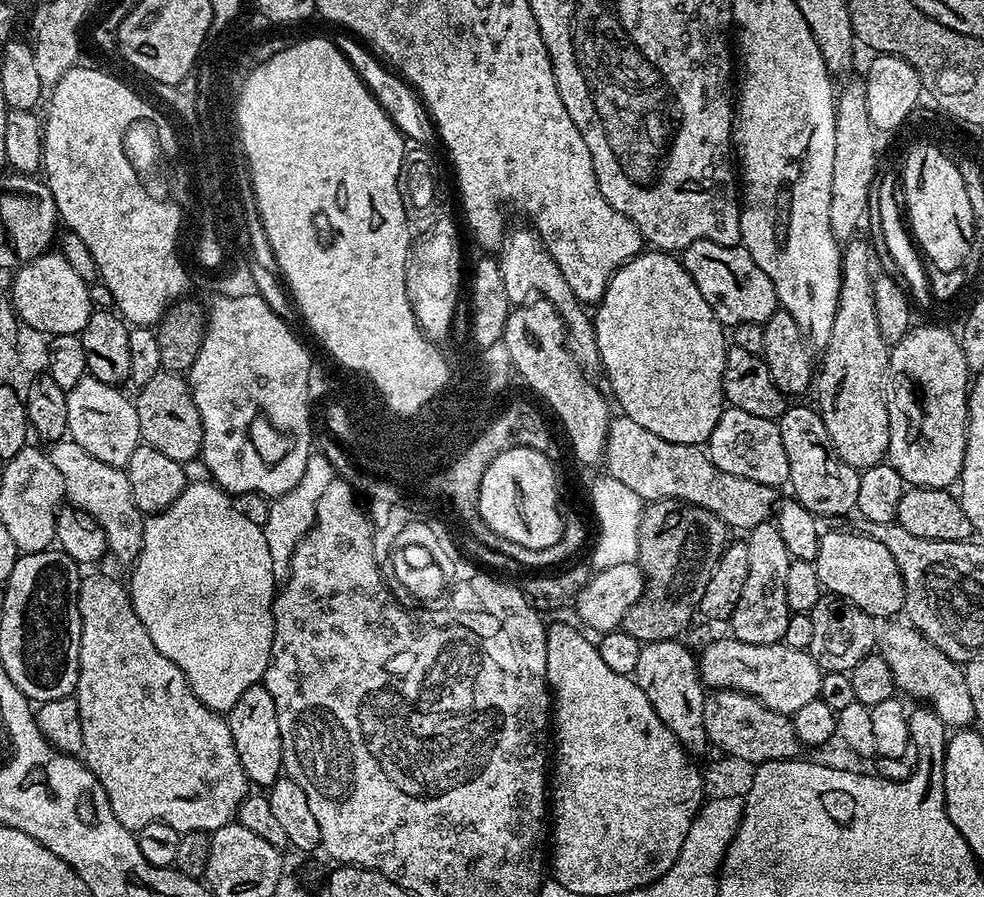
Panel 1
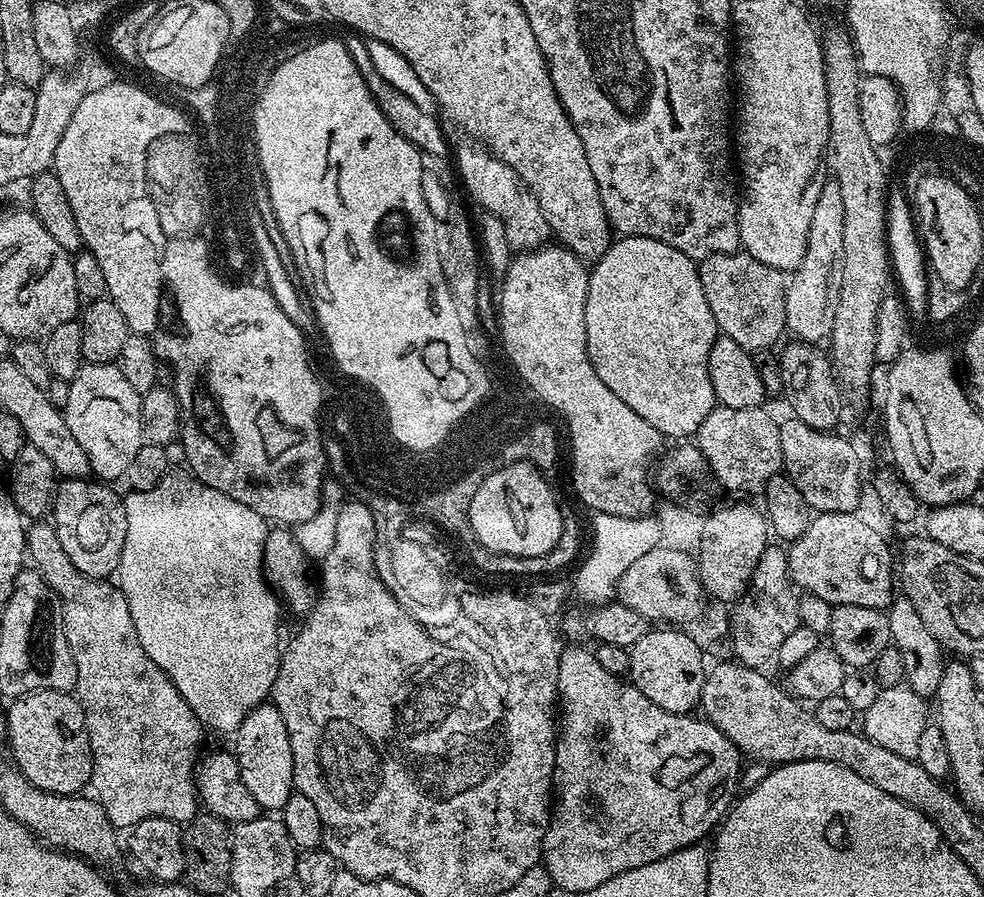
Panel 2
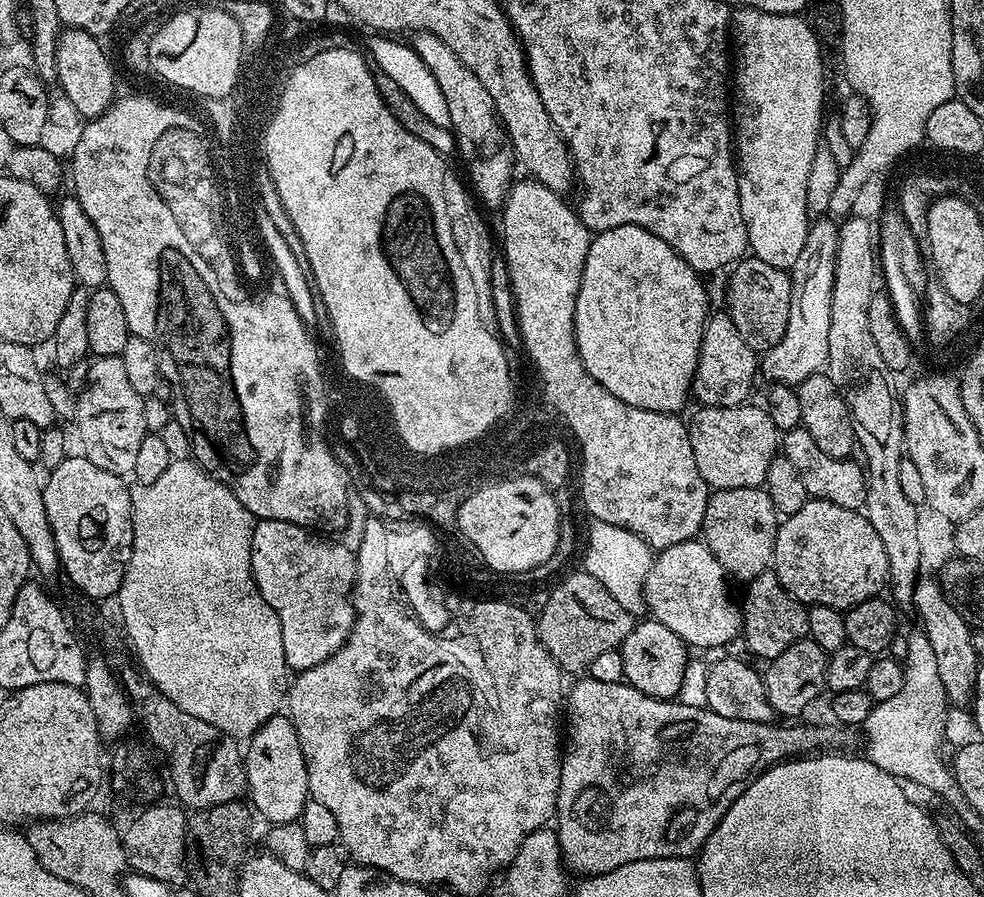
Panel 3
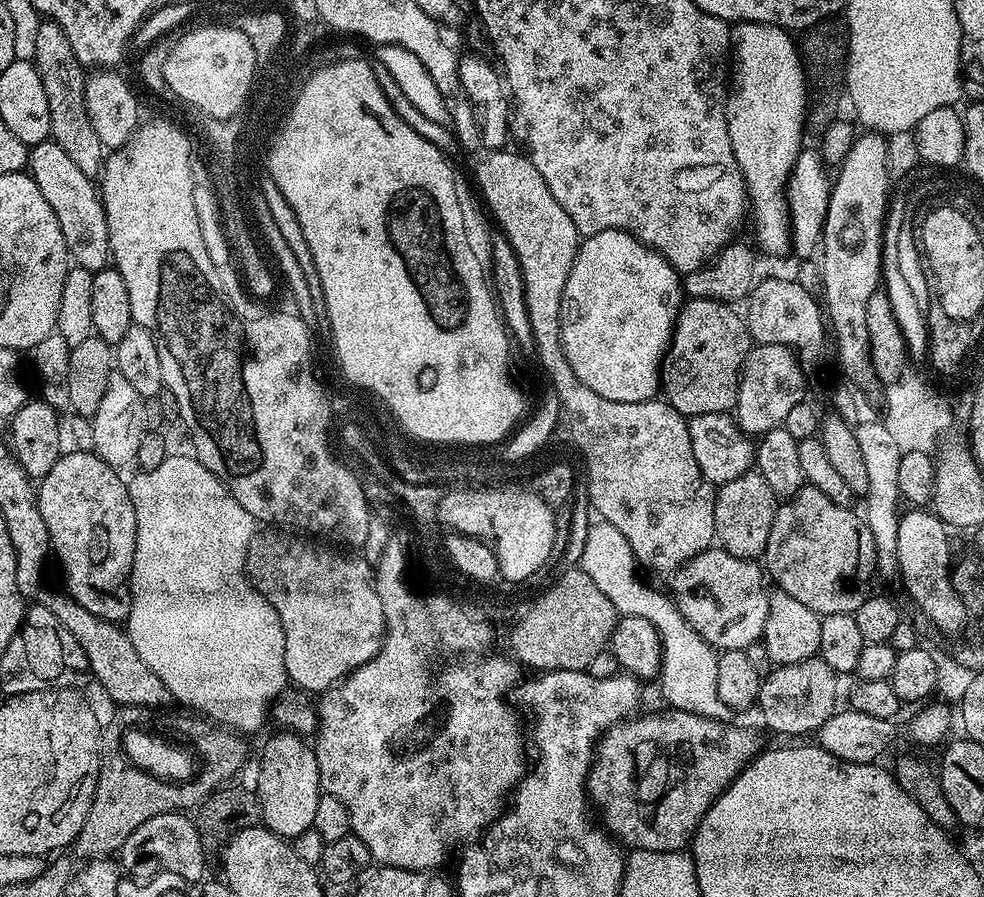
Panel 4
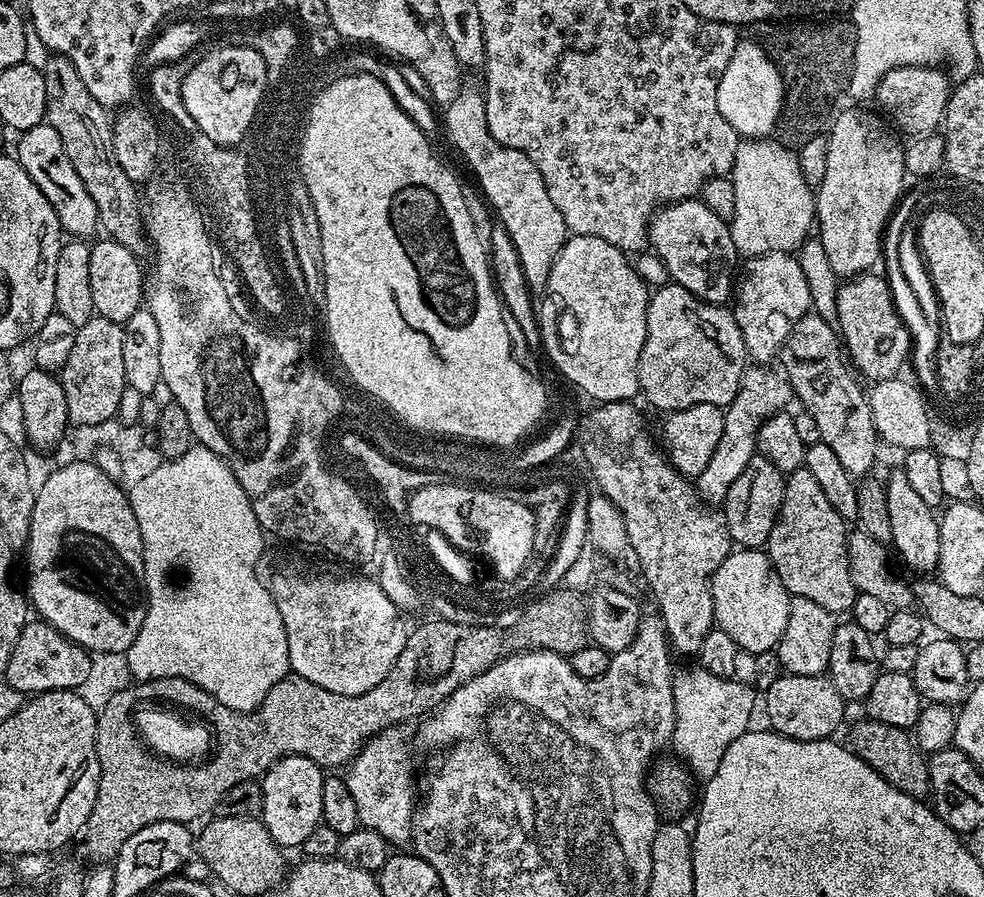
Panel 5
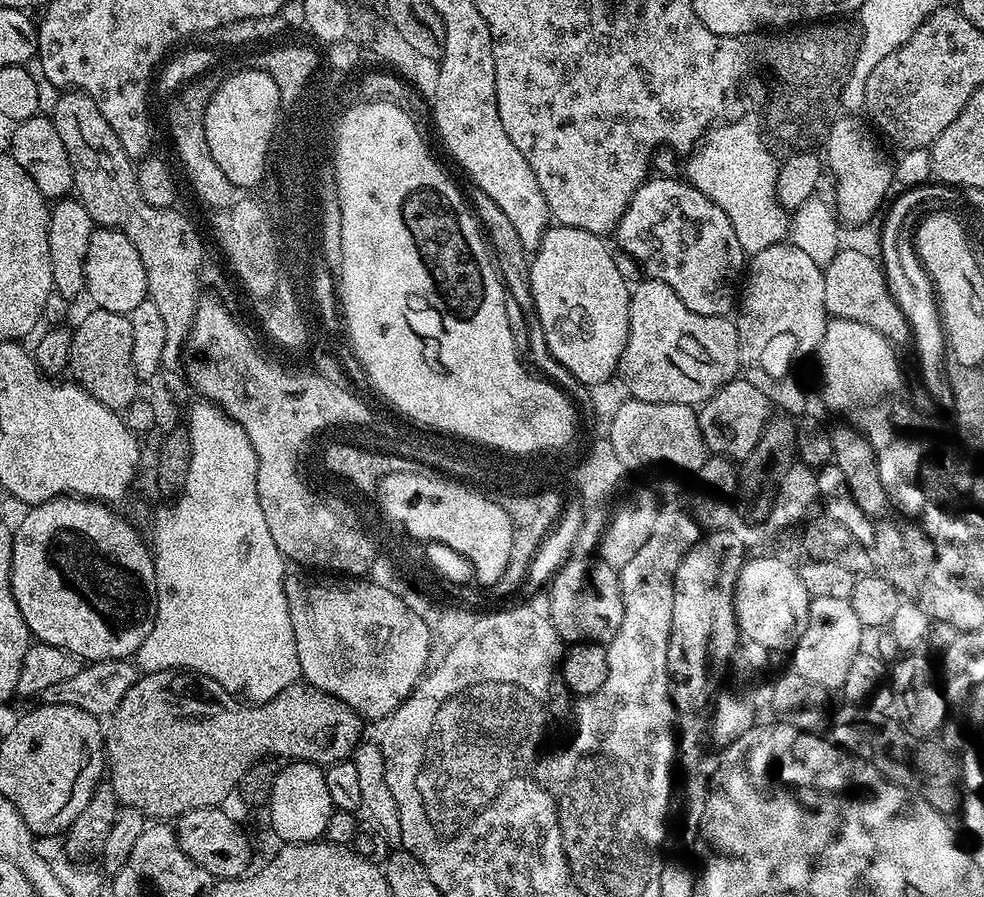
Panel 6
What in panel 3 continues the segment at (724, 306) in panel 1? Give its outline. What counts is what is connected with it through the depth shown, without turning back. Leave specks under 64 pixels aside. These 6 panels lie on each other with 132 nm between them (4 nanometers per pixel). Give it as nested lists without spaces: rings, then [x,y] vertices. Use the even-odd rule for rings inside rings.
[[[755,258],[741,259],[731,272],[726,314],[734,326],[738,326],[738,334],[742,334],[753,352],[768,352],[786,334],[786,318],[790,318],[791,275],[785,269],[775,268]]]

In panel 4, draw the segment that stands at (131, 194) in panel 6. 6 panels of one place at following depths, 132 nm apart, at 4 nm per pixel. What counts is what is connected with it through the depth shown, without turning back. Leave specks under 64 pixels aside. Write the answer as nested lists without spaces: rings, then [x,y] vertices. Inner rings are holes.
[[[41,19],[38,26],[38,38],[35,39],[33,61],[38,74],[42,78],[42,86],[46,89],[46,102],[50,102],[51,139],[55,140],[66,154],[82,170],[82,174],[96,178],[103,173],[106,149],[94,132],[87,113],[86,69],[78,62],[74,49],[70,46],[70,38],[52,20]]]

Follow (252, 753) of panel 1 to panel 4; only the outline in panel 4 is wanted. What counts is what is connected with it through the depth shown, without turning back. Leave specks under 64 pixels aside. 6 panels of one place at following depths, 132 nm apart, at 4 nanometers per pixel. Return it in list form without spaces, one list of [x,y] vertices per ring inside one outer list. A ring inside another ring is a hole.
[[[280,730],[277,733],[277,736],[272,736],[265,742],[264,749],[260,752],[260,769],[256,772],[254,791],[260,798],[260,814],[266,827],[279,836],[295,838],[309,831],[314,822],[314,809],[318,807],[318,798],[322,795],[318,762],[313,745],[309,741],[307,744],[303,735],[291,730]]]

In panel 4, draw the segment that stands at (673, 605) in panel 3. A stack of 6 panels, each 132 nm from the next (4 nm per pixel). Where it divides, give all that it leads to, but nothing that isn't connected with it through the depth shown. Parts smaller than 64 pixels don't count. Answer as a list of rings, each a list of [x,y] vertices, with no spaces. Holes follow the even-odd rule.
[[[713,546],[705,550],[702,554],[698,554],[694,558],[690,558],[684,563],[680,569],[671,577],[672,589],[670,589],[671,595],[676,602],[676,608],[686,618],[686,622],[690,622],[690,626],[694,626],[694,630],[702,639],[711,644],[713,648],[717,650],[727,650],[729,648],[739,648],[741,650],[751,649],[751,644],[761,639],[764,634],[764,627],[766,626],[766,614],[768,613],[768,594],[769,589],[764,588],[764,576],[766,580],[766,572],[763,567],[756,560],[743,560],[742,558],[734,558],[734,554],[730,554],[726,549],[719,546]]]

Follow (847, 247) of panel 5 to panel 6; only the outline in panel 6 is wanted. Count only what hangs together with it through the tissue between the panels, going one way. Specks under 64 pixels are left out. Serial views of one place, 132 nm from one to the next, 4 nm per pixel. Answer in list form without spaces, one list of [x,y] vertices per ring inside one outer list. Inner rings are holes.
[[[844,114],[837,115],[828,128],[828,135],[823,141],[822,148],[828,151],[828,160],[826,156],[826,168],[832,171],[832,176],[836,179],[836,200],[834,199],[834,208],[841,221],[847,220],[868,220],[872,216],[872,211],[884,200],[884,195],[888,192],[888,187],[894,184],[894,164],[886,153],[880,149],[878,141],[872,137],[873,129],[869,127],[863,119],[855,120],[855,115]]]

